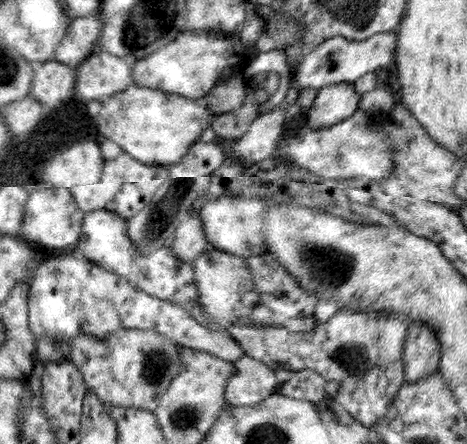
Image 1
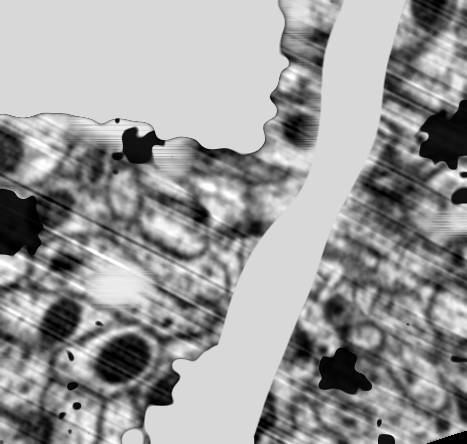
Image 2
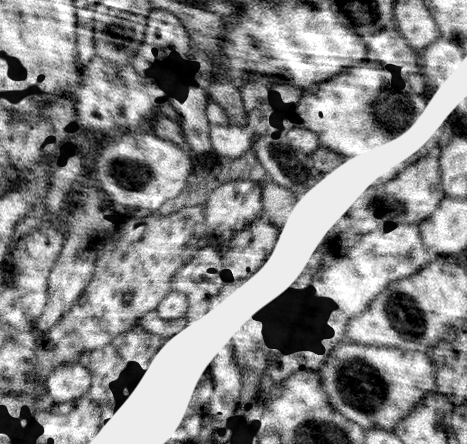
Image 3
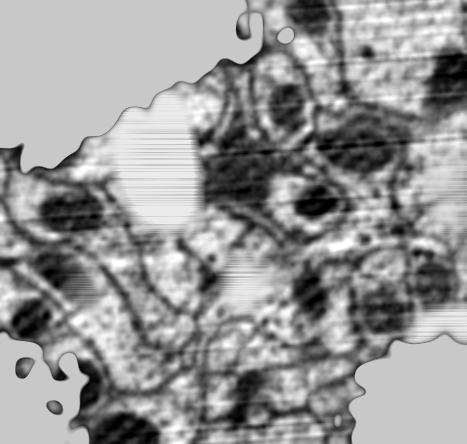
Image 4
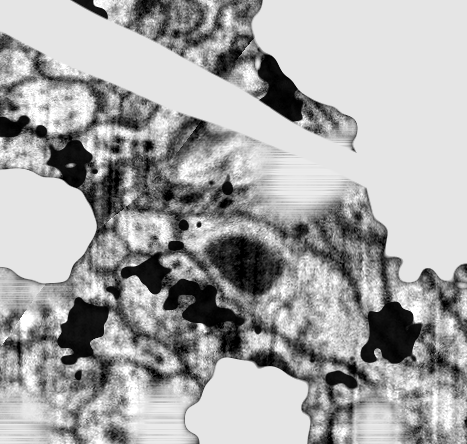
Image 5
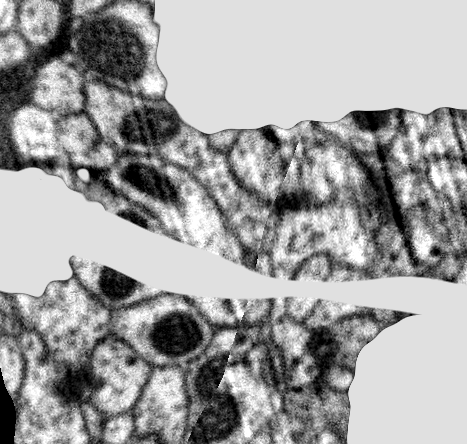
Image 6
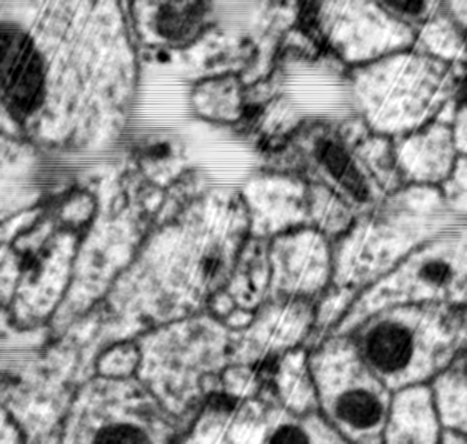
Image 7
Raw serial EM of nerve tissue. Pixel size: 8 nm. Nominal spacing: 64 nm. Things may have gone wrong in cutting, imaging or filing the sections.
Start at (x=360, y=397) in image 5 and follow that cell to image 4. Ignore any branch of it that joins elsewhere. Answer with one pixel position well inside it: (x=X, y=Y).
(x=340, y=401)

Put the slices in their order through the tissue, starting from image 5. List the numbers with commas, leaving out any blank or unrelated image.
5, 1, 7, 3, 2, 6, 4

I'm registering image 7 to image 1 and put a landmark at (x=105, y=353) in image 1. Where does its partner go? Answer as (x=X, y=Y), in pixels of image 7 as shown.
(x=448, y=323)

